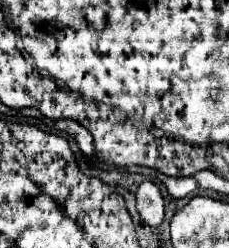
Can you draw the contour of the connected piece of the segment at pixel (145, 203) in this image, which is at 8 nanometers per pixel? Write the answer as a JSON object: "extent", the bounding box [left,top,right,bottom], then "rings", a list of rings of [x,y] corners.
{"extent":[136,181,166,227],"rings":[[[152,181],[140,183],[136,191],[136,207],[142,221],[150,227],[160,227],[166,215],[166,205],[160,189]]]}

